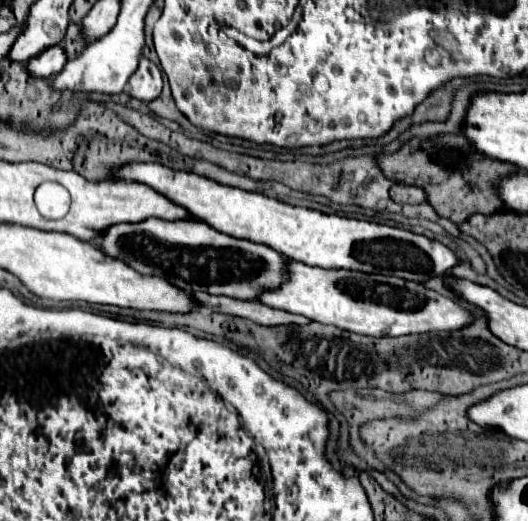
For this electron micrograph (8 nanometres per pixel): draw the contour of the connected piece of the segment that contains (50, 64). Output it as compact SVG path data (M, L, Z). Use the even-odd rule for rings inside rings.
M48 47L46 51L42 51L40 55L36 55L34 59L30 59L26 63L26 71L32 77L40 77L40 79L50 79L52 75L60 73L64 63L68 61L64 49L60 47Z

